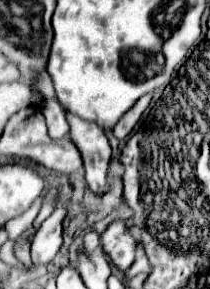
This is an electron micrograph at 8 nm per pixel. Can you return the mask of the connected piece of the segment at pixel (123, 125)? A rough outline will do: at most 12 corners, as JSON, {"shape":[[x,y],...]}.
{"shape":[[144,95],[114,125],[114,137],[124,139],[138,123],[152,95]]}

